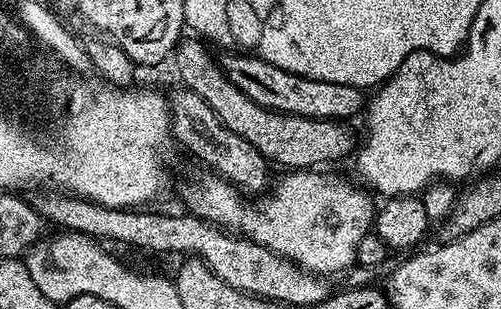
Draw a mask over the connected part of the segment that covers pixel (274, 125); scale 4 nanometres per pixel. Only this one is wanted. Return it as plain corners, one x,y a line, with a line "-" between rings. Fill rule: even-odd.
181,39
174,49
176,72
181,80
179,83
185,89
198,94
225,128
250,142
254,149
267,157
273,165
281,164
281,169
284,170
312,170
317,166
324,166
327,160
338,160
342,156
353,155
358,140
357,137
356,140
352,137
349,125
345,121
302,118
258,106
258,102
246,98
246,94
242,94
242,90
238,90
234,82
224,77
223,67
203,48
205,45
199,39
191,39

